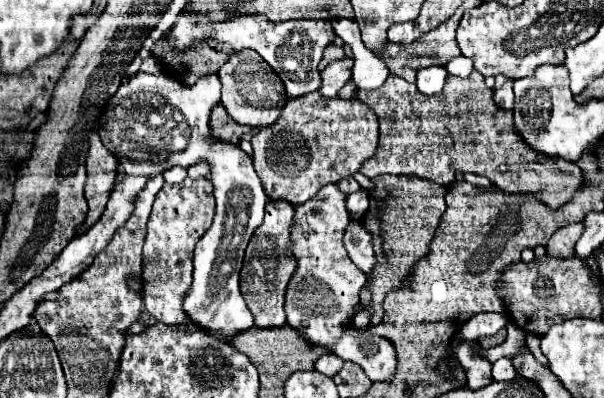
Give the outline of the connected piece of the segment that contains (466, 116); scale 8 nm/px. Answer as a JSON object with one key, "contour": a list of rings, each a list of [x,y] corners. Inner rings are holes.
{"contour":[[[473,70],[467,78],[447,76],[447,86],[433,96],[421,94],[415,84],[389,74],[385,84],[377,90],[357,90],[357,98],[371,106],[371,110],[379,118],[379,146],[375,150],[375,156],[371,156],[359,172],[375,178],[381,174],[395,174],[395,176],[419,176],[431,182],[437,182],[441,186],[447,186],[455,182],[455,172],[473,172],[479,176],[485,176],[493,182],[493,186],[499,186],[505,192],[525,192],[535,194],[551,208],[559,208],[565,202],[573,198],[573,194],[581,186],[581,170],[577,164],[563,162],[561,158],[543,158],[543,154],[535,154],[531,146],[523,146],[523,138],[515,134],[513,124],[513,112],[501,110],[491,100],[491,90],[485,86],[483,76]]]}

